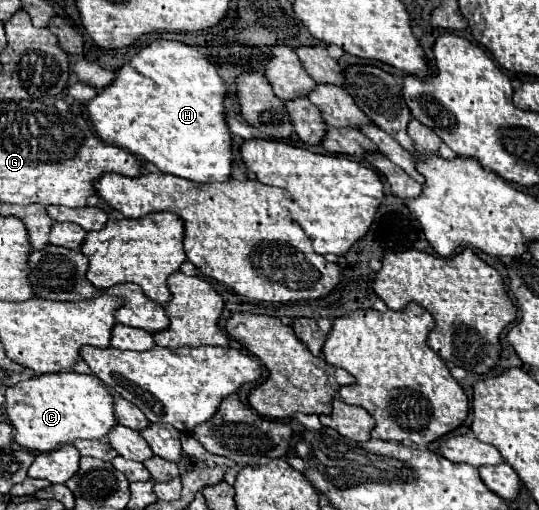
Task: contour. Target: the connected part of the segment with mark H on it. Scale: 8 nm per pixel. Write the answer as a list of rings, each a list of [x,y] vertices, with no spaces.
[[[161,39],[149,47],[143,47],[129,63],[125,63],[117,71],[115,81],[87,103],[87,111],[91,123],[105,143],[131,151],[133,155],[157,165],[163,173],[195,183],[229,181],[233,137],[225,121],[225,95],[225,81],[217,75],[215,65],[209,63],[195,47]]]

